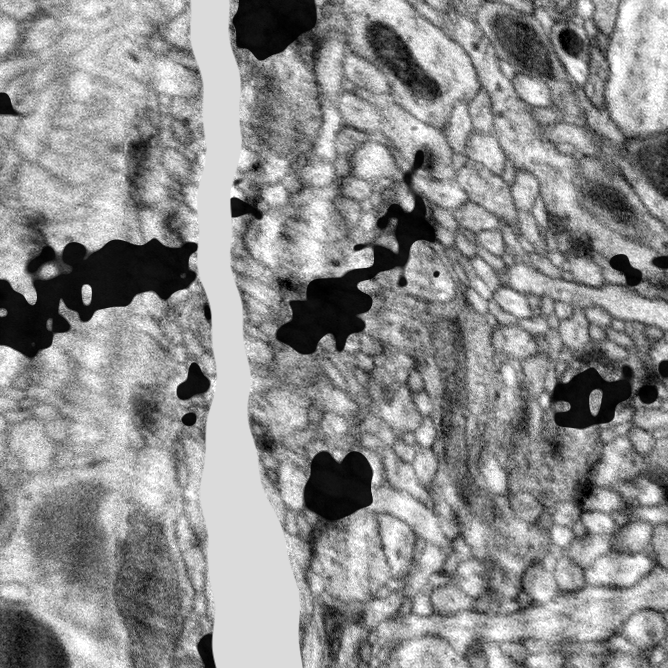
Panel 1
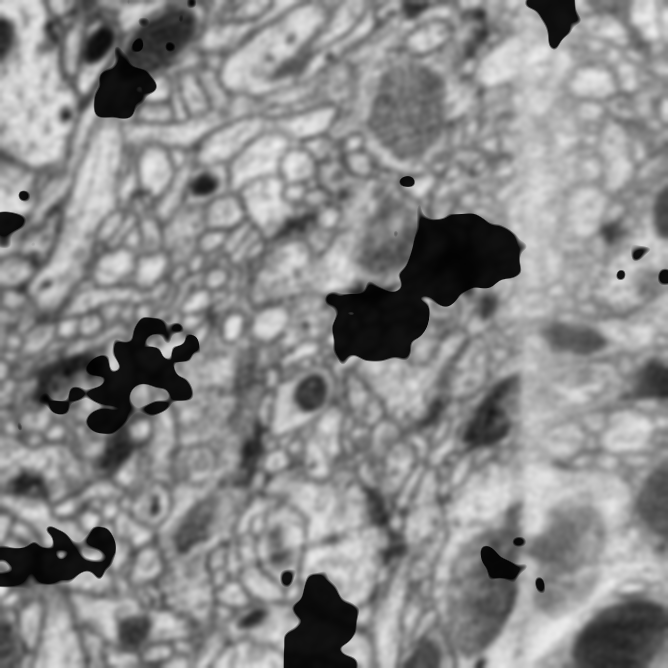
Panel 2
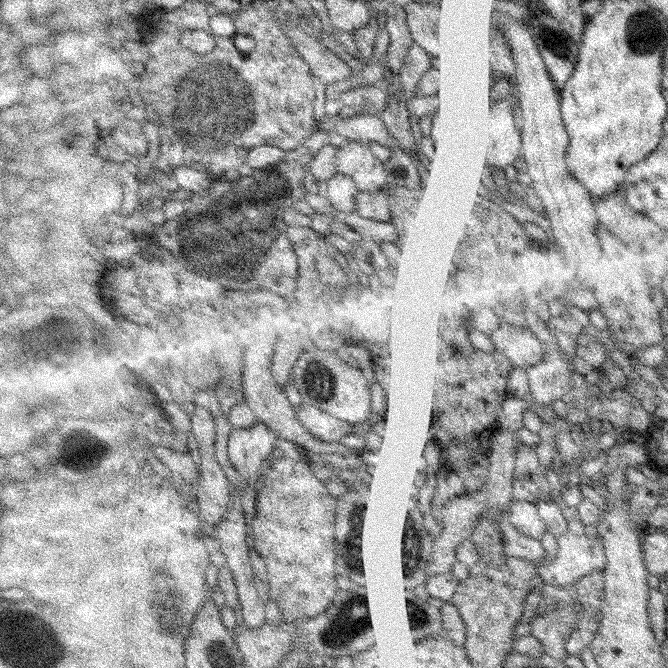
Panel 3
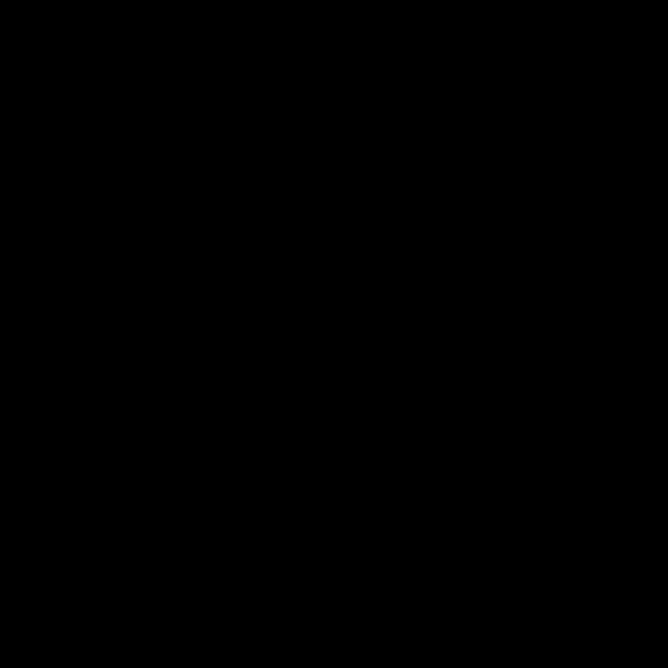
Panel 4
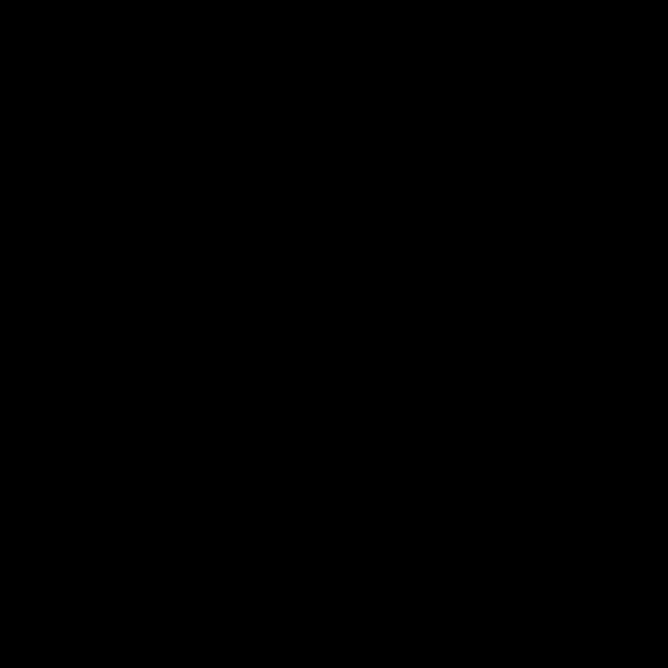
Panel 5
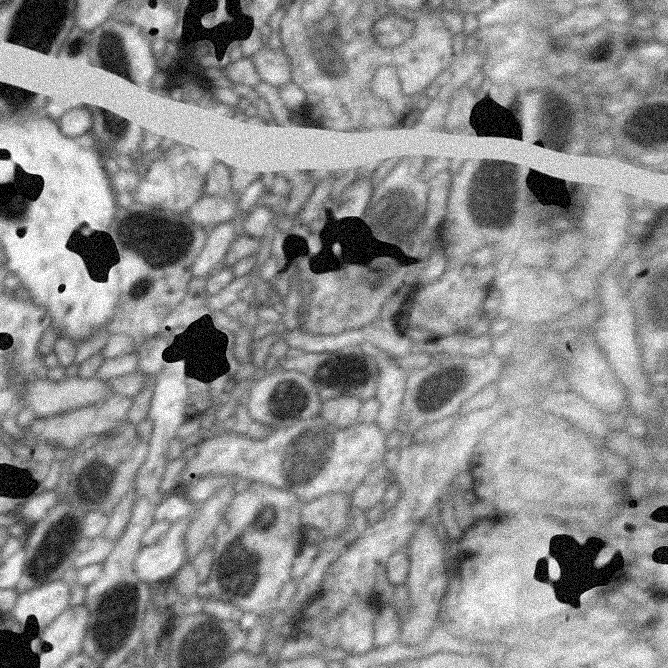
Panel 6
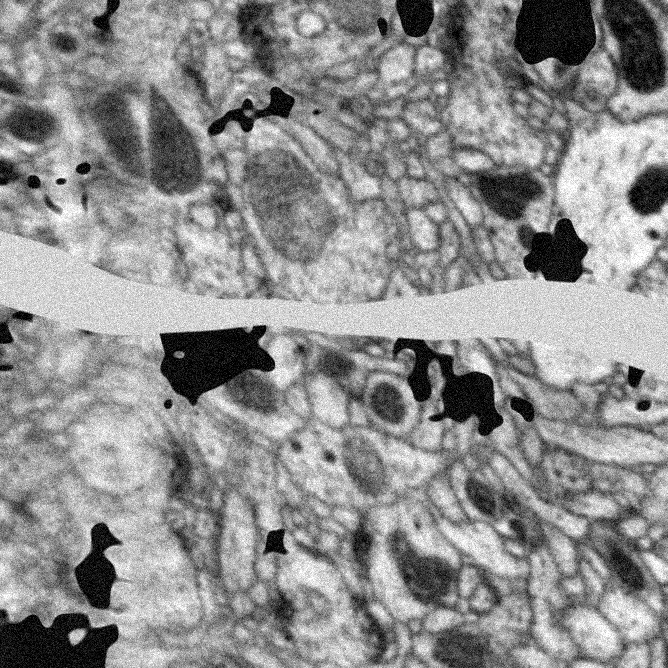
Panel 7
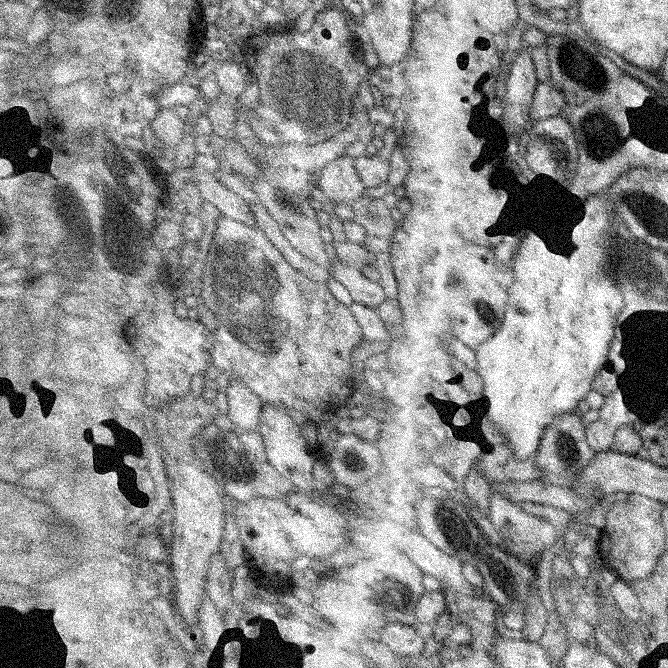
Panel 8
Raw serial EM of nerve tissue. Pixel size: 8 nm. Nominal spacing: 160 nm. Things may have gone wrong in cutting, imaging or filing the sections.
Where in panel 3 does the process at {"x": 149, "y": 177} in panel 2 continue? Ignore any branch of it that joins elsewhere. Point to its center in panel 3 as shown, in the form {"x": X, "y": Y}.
{"x": 502, "y": 141}

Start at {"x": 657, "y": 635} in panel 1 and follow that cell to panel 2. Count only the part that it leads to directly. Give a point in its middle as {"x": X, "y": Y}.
{"x": 28, "y": 620}

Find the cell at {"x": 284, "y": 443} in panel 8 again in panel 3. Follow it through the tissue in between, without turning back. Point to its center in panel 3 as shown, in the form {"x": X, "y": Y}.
{"x": 248, "y": 448}

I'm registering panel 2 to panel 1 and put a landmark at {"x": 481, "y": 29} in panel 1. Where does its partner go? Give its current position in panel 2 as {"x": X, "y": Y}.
{"x": 204, "y": 31}

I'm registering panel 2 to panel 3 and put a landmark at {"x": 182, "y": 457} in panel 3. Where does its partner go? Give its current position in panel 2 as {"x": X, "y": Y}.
{"x": 452, "y": 458}

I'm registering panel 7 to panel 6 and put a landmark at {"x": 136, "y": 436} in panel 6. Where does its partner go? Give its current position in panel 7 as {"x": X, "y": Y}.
{"x": 525, "y": 442}

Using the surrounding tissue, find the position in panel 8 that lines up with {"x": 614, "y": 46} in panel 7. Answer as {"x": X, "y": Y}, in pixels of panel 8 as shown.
{"x": 572, "y": 103}

